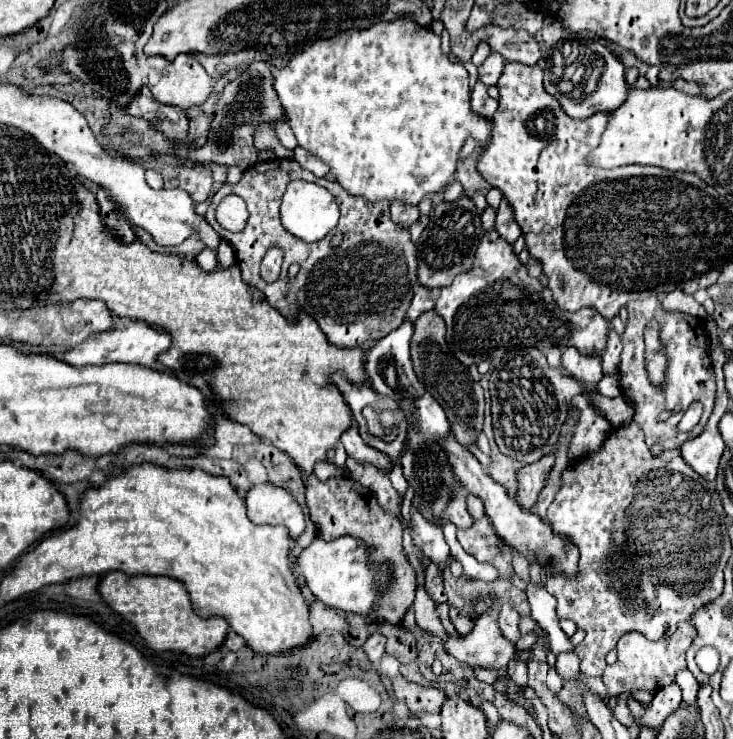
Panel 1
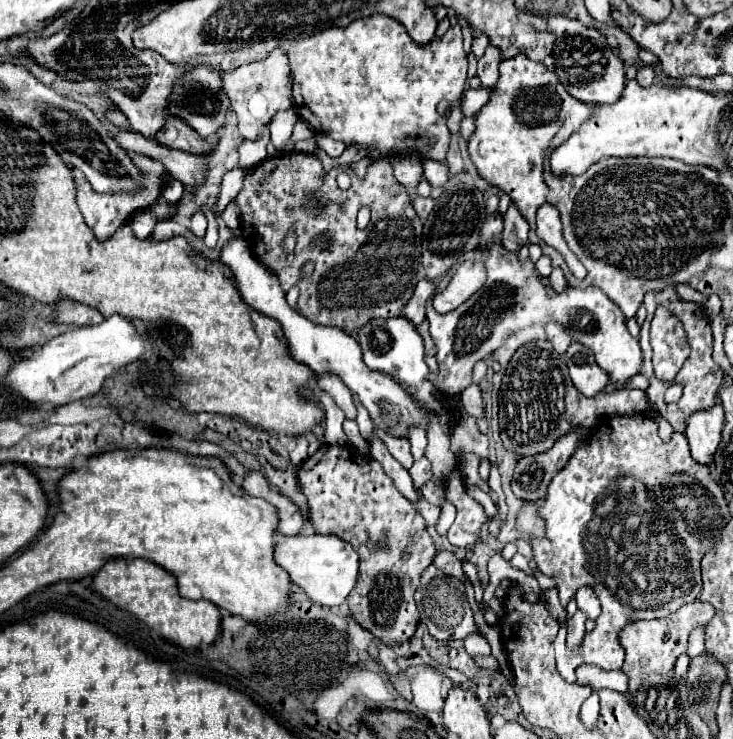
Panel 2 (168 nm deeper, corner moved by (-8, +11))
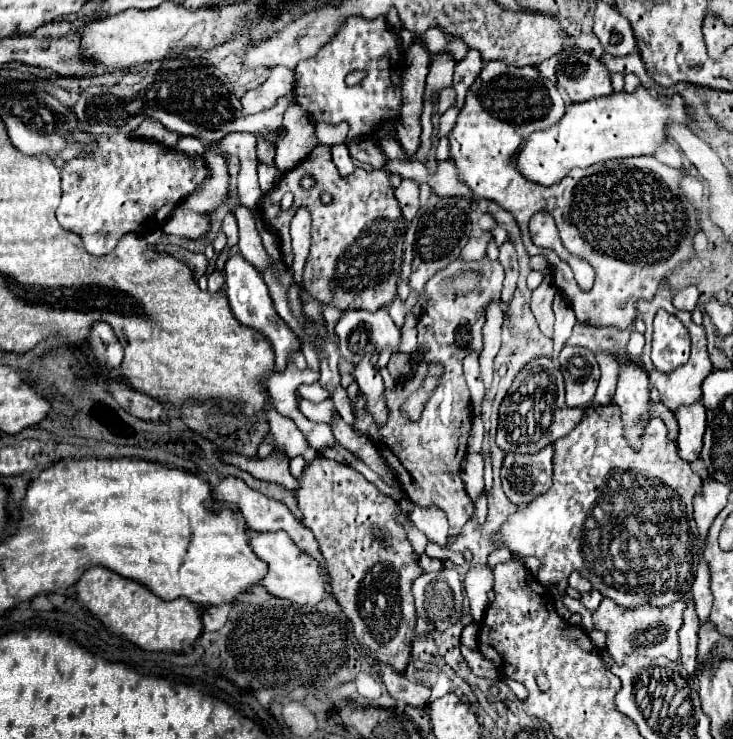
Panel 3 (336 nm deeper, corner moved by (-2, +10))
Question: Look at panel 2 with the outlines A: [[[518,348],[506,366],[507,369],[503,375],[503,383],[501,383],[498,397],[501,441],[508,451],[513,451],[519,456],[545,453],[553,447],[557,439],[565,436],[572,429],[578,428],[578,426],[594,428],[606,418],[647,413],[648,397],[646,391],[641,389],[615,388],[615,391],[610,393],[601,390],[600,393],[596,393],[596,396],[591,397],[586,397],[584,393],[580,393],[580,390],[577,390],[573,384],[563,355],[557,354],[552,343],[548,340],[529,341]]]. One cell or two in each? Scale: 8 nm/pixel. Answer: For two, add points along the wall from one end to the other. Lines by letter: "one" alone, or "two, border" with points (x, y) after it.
A: one

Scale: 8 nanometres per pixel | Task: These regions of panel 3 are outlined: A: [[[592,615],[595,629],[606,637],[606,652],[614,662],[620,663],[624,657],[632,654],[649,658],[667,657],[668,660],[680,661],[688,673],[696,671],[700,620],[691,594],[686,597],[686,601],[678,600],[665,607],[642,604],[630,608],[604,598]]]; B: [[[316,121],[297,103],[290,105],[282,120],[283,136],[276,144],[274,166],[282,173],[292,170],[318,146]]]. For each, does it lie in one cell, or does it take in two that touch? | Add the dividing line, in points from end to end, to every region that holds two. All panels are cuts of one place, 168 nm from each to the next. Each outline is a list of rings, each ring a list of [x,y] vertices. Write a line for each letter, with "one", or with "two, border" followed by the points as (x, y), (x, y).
A: two, border (686, 601), (682, 612), (682, 624), (677, 633), (680, 660)
B: one

